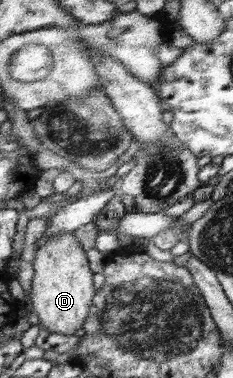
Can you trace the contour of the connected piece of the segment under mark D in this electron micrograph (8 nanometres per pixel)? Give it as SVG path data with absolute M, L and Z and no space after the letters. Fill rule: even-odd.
M57 232L35 250L32 261L34 276L27 293L27 303L38 315L40 328L58 334L74 335L74 330L80 328L88 318L88 310L92 310L90 306L94 298L94 274L90 270L84 249L75 232Z

